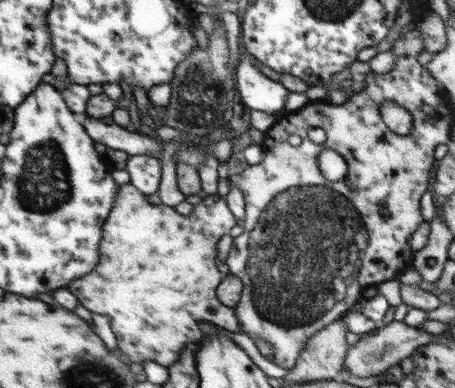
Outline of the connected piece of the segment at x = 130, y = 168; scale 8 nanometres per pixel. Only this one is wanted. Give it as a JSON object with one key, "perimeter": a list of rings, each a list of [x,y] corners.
{"perimeter":[[[131,155],[126,170],[133,184],[143,195],[156,194],[160,186],[161,166],[159,159],[149,155]]]}

